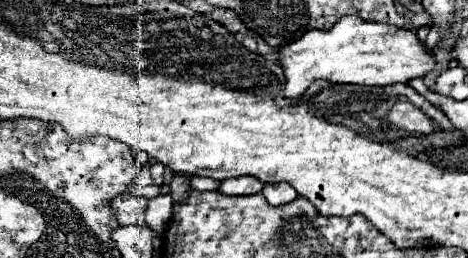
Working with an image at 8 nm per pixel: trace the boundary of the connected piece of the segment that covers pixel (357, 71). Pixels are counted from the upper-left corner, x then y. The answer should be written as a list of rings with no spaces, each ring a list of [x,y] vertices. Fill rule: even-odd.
[[[358,16],[340,18],[332,30],[310,30],[296,42],[280,48],[280,64],[286,74],[286,98],[298,100],[316,78],[338,84],[386,86],[422,78],[436,66],[436,58],[410,28],[396,28],[382,22],[366,22]]]

